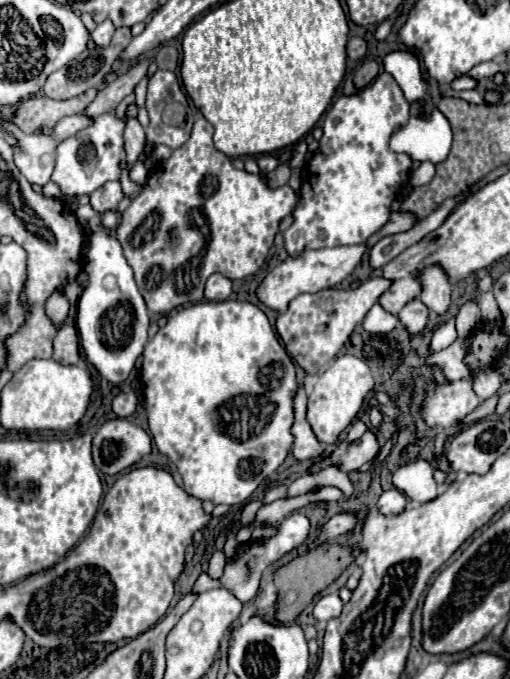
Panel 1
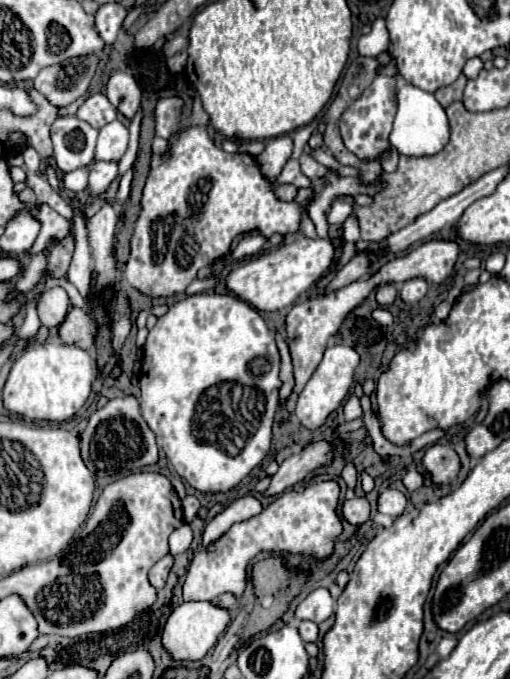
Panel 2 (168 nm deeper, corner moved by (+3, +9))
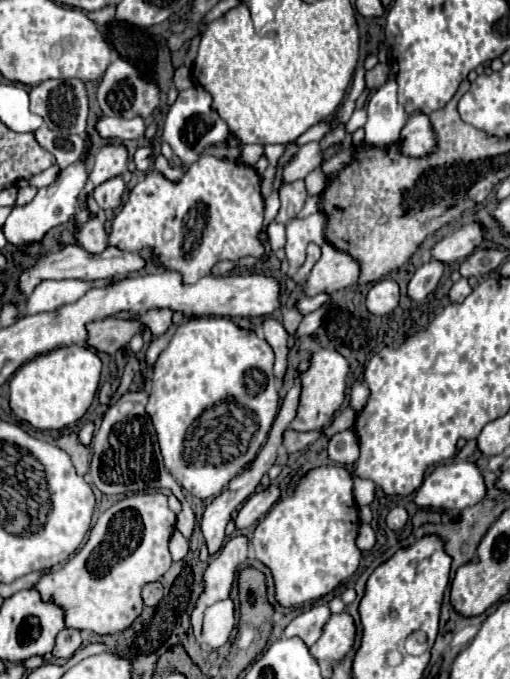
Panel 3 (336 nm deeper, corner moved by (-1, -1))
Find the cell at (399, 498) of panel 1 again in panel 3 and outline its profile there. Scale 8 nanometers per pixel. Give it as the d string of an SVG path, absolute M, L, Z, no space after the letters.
M395 506L395 508L391 508L389 514L387 514L387 518L385 518L385 522L387 522L387 526L393 528L393 530L403 528L405 522L407 522L407 510L405 510L403 506Z

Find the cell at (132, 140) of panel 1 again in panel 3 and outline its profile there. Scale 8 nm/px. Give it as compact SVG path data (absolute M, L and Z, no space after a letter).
M115 60L107 72L101 78L99 90L97 90L97 100L99 106L103 110L103 114L107 116L121 116L121 118L147 118L159 102L159 88L153 82L147 82L139 76L139 72L135 70L135 66L131 66L127 60Z

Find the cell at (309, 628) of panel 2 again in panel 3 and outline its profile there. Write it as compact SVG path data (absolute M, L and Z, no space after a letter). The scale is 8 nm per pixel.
M333 614L321 638L309 648L317 660L341 660L353 646L355 626L349 614Z

